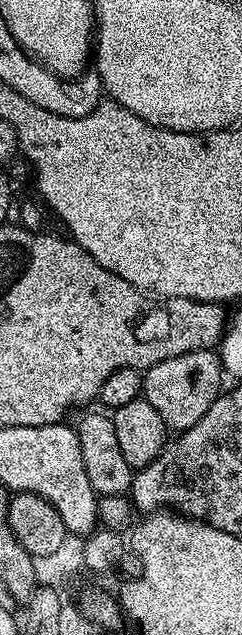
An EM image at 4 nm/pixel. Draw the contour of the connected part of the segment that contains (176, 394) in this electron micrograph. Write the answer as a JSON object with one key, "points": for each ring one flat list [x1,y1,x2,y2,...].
{"points":[[213,350,189,351,145,368,142,395,150,402,152,409,160,413,171,432,181,433,196,425,196,421,200,421,200,417,204,417,204,413,208,413,211,405,218,400,223,390,222,379,222,361]]}

